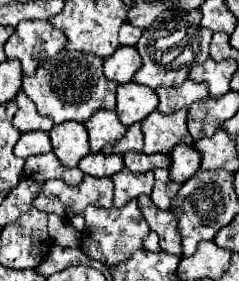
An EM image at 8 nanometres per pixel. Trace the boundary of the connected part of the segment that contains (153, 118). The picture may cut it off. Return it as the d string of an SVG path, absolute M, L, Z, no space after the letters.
M180 109L172 115L160 115L158 111L150 113L142 121L142 133L144 133L144 153L164 153L168 155L176 145L194 145L194 139L188 135L186 127L186 109Z

